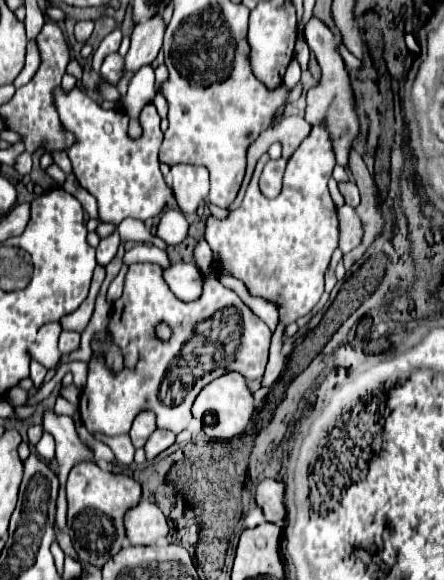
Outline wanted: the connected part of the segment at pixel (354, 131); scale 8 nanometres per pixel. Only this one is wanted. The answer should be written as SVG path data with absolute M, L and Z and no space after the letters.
M311 19L307 23L305 39L309 43L309 49L315 53L317 61L319 61L319 67L323 71L321 81L307 91L305 119L311 125L319 123L323 117L327 119L329 133L333 135L333 149L335 149L337 163L343 165L345 169L349 169L349 153L351 153L351 147L353 147L353 139L359 135L359 115L357 115L357 105L355 105L355 93L353 93L351 81L349 81L349 71L347 71L341 55L337 53L339 41L335 39L335 35L321 21L315 21L315 19Z

